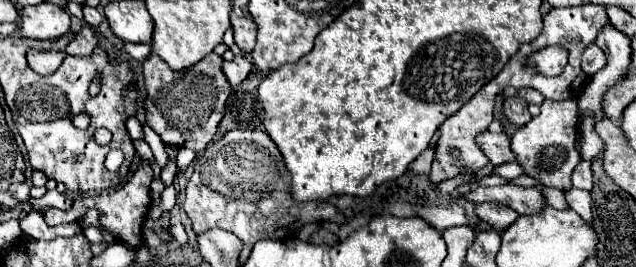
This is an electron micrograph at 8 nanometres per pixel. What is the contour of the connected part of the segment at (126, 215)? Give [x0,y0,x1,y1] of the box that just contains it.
[45,160,153,250]

